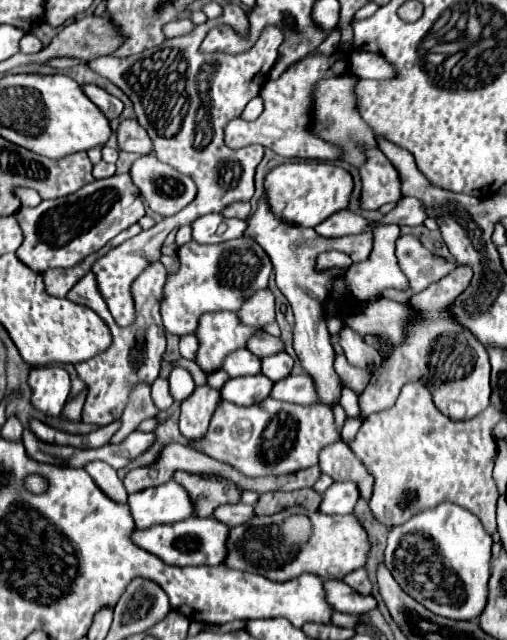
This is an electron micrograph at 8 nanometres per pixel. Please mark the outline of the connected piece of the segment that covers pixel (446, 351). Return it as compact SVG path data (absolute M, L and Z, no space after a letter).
M458 265L448 277L432 283L422 293L410 299L420 313L420 319L408 327L406 341L394 349L392 357L372 373L372 379L360 395L360 409L364 415L388 409L394 405L402 385L408 381L422 381L432 393L434 405L450 419L472 419L488 407L490 397L490 363L486 349L458 323L446 317L448 305L470 285L472 267Z

